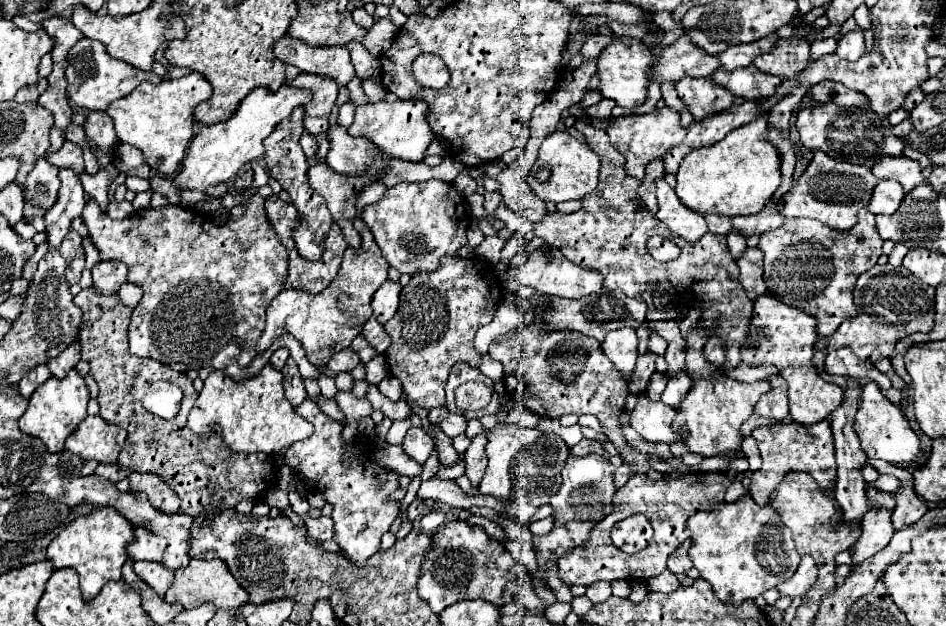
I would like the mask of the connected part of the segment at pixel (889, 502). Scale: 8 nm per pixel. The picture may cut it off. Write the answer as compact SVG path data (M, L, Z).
M867 484L865 496L867 496L869 510L893 510L895 508L895 494L893 492L881 492L873 484Z

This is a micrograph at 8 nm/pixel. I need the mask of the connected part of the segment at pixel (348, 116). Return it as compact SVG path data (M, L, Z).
M345 102L345 104L341 106L341 110L339 110L339 122L341 122L343 126L351 126L351 122L353 122L353 118L355 118L355 108L357 108L355 102Z

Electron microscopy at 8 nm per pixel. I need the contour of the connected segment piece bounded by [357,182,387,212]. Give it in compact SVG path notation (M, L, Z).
M377 182L369 184L369 186L361 192L361 198L357 200L357 210L361 212L361 210L365 210L367 206L379 202L379 200L385 196L385 190L387 190L387 188L385 188L383 184L377 184Z

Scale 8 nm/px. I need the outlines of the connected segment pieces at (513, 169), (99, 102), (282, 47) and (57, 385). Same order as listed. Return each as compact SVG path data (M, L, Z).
M527 156L515 160L513 164L507 164L507 168L497 176L499 180L499 192L503 196L503 202L517 214L525 216L531 222L539 222L547 210L545 202L533 194L533 190L527 184L527 172L531 168L531 162L527 164Z
M81 38L73 48L69 48L65 78L67 78L67 98L73 104L87 108L87 110L105 110L105 106L109 106L109 102L131 94L133 88L143 80L161 82L161 78L157 74L133 70L133 66L127 66L125 62L111 58L101 42L89 40L89 38Z
M285 34L275 42L273 50L281 62L293 64L301 72L313 72L333 78L339 86L347 86L347 82L355 76L347 46L309 46Z
M71 368L65 378L51 376L45 384L41 384L29 398L29 408L19 418L19 428L25 434L37 436L49 452L61 452L65 438L77 428L77 424L87 416L89 388L77 368Z

